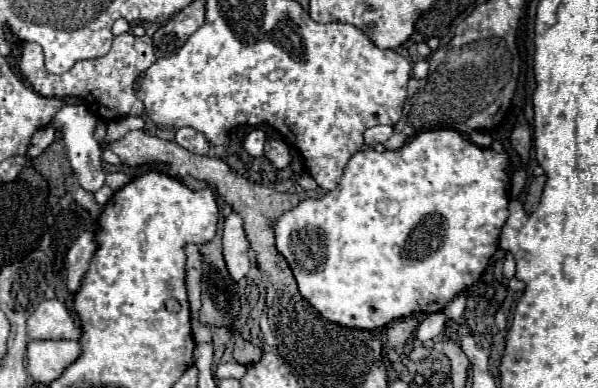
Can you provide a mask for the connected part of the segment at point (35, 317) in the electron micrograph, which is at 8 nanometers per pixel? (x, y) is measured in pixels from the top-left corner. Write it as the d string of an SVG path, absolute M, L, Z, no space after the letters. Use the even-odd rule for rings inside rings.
M59 299L41 301L27 319L31 339L79 339L81 329L75 325L67 307Z

